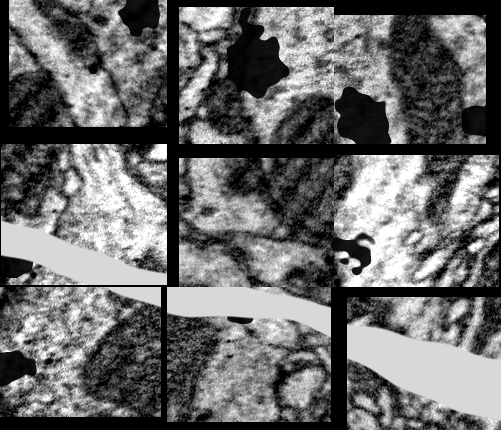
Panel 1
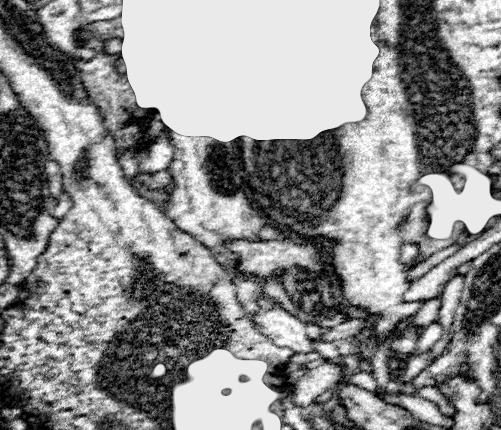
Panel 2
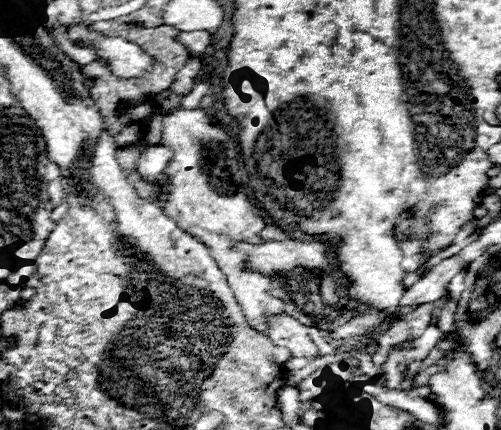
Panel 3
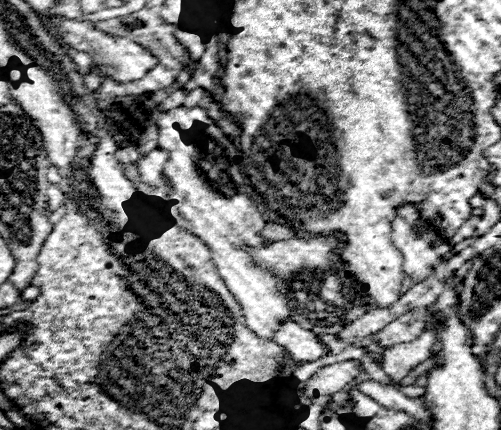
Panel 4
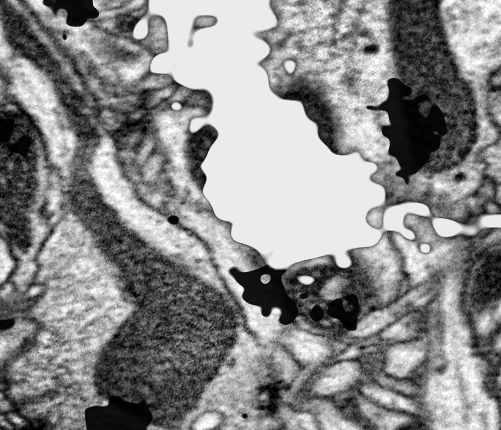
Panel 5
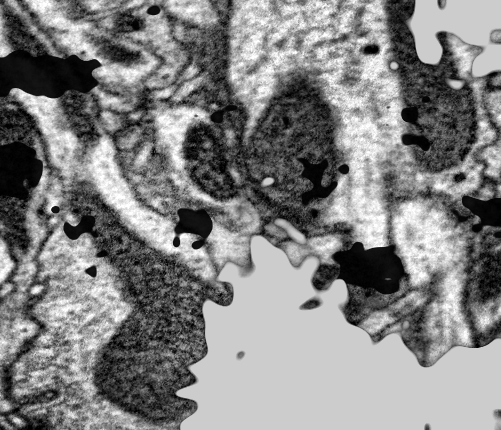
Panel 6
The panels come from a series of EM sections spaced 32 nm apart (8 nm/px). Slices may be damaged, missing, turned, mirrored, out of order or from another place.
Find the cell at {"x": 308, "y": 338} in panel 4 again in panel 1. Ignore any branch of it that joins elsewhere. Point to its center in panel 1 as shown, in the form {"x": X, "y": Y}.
{"x": 269, "y": 325}

